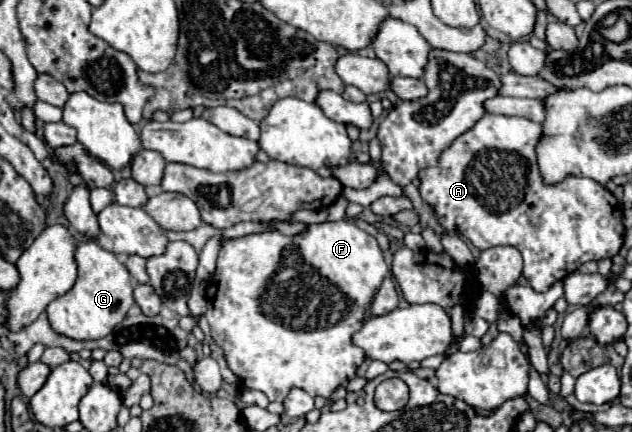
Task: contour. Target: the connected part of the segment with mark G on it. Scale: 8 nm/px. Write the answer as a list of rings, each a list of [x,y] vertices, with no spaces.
[[[97,241],[81,243],[77,247],[75,259],[79,265],[79,277],[71,291],[47,305],[49,323],[57,333],[77,341],[101,339],[109,335],[111,329],[125,319],[127,311],[135,303],[131,275],[127,267],[117,259],[117,255],[113,251],[103,249]]]

